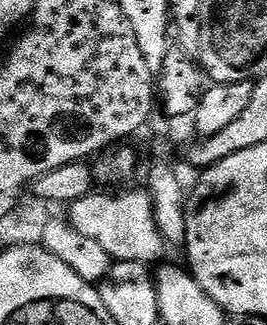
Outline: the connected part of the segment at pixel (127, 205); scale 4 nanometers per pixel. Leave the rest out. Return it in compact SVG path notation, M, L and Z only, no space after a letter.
M144 188L121 193L118 197L108 197L105 193L91 191L83 199L68 206L67 213L68 224L73 225L80 236L87 235L87 239L95 239L95 243L99 243L99 247L103 247L103 251L107 251L107 255L114 262L157 263L167 252L163 235L155 223L153 199Z

